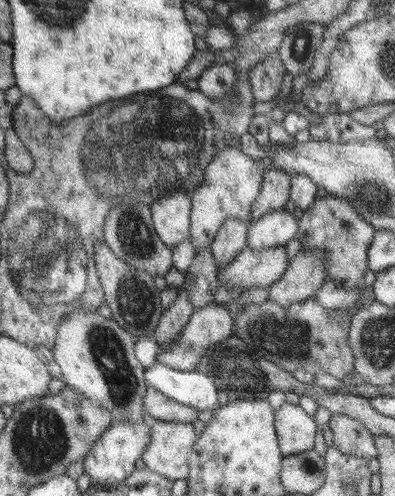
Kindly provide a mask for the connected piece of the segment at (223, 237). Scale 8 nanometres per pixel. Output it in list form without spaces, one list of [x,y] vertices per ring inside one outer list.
[[[237,218],[225,220],[220,232],[210,244],[218,269],[226,267],[238,254],[248,248],[247,233],[249,223]]]

